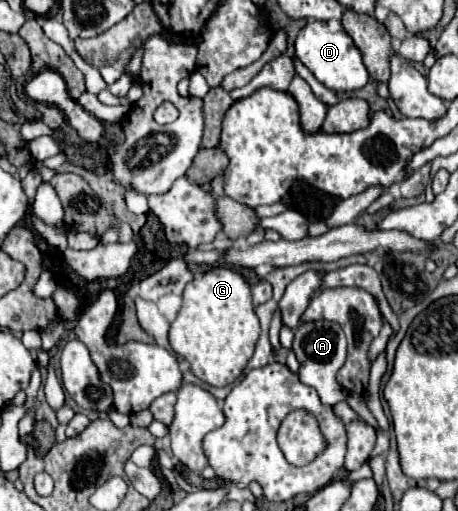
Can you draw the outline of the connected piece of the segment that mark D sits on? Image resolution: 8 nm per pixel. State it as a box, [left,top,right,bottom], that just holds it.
[294,20,370,94]

